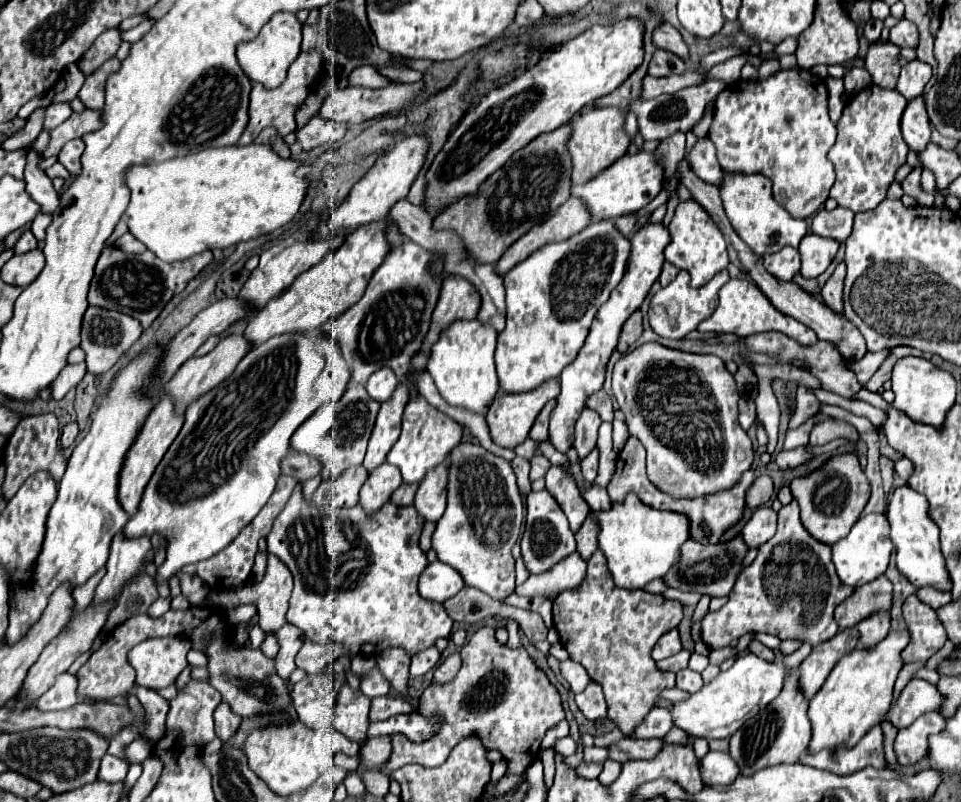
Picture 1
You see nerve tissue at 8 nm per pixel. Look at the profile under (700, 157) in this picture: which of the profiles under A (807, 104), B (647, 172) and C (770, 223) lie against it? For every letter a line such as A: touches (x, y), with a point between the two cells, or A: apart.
A: touches (716, 152)
B: apart
C: touches (721, 177)

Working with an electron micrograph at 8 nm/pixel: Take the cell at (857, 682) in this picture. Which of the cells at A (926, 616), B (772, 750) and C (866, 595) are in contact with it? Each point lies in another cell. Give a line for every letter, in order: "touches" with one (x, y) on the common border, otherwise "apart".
A: touches (905, 645)
B: touches (810, 725)
C: apart

